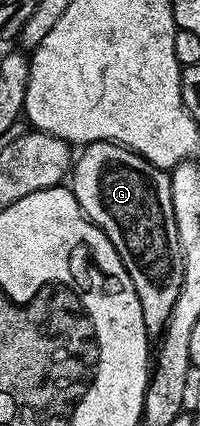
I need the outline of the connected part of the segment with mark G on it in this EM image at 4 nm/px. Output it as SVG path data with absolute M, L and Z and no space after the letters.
M90 143L84 151L75 156L74 166L70 171L70 190L78 201L85 215L106 233L114 245L142 305L142 321L146 321L149 336L160 337L164 327L174 313L174 301L178 301L182 289L182 249L178 243L178 225L172 200L172 177L163 167L155 167L146 161L137 151L131 151L119 143Z

